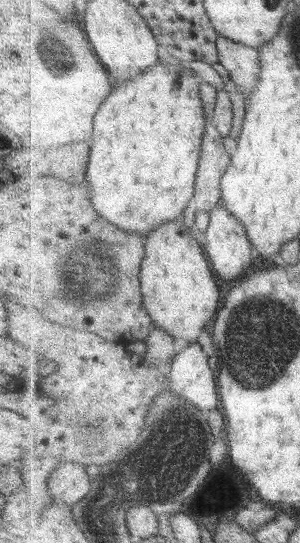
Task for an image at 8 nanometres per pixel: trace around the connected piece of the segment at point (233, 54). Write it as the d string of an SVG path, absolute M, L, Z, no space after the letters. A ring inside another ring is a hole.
M223 34L217 39L217 47L221 57L219 64L229 71L231 80L248 101L255 92L257 84L261 82L261 72L263 72L261 50L248 47Z

